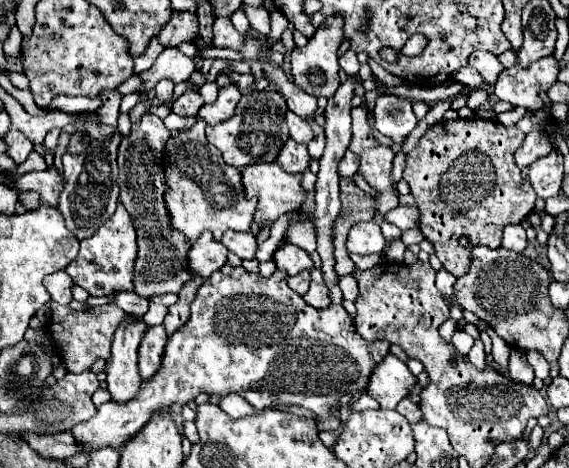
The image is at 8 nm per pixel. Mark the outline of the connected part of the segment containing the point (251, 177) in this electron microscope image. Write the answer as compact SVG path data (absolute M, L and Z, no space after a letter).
M276 162L252 164L240 170L244 194L258 198L258 222L276 222L278 216L300 210L306 196L302 190L302 174L286 174Z

